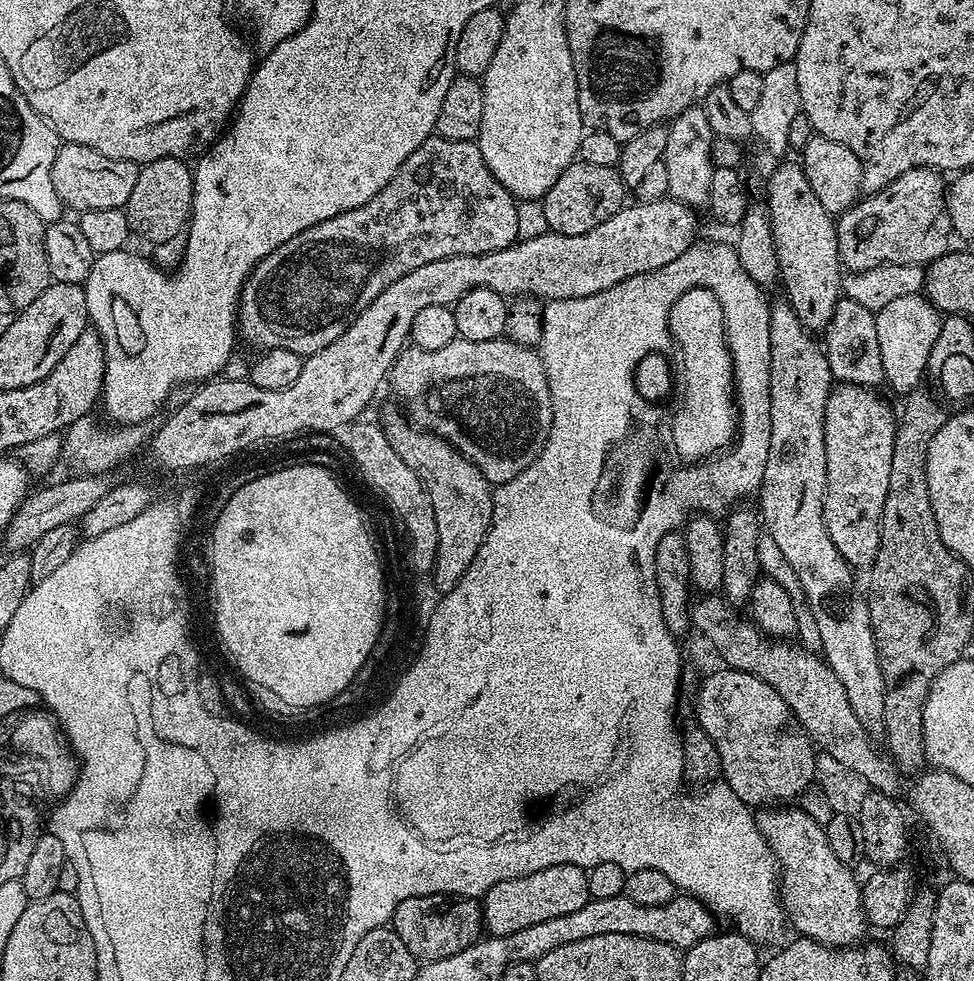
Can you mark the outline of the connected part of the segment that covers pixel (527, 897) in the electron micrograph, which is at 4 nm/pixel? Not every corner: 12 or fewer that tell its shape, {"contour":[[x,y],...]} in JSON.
{"contour":[[569,864],[498,882],[488,936],[582,910],[588,874]]}

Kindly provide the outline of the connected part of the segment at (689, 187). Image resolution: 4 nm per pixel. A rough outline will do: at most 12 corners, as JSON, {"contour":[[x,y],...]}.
{"contour":[[703,107],[672,117],[668,196],[693,210],[710,194],[714,139]]}

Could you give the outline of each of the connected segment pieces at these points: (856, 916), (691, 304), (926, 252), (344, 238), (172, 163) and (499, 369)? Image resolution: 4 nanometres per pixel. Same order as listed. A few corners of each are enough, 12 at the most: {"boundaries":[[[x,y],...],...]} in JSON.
{"boundaries":[[[800,806],[756,816],[801,937],[865,939],[861,881]],[[682,292],[669,335],[680,344],[684,410],[676,442],[710,458],[735,441],[732,356],[723,301]],[[911,168],[839,213],[849,273],[933,264],[954,240],[946,180]],[[476,140],[266,254],[239,339],[307,358],[390,282],[518,239]],[[167,156],[140,168],[126,205],[133,237],[155,246],[192,215],[192,168]],[[408,346],[386,384],[493,486],[538,458],[539,351]]]}

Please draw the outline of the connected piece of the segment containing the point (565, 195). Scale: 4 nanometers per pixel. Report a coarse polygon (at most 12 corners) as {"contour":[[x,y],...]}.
{"contour":[[573,162],[542,198],[549,229],[586,234],[625,207],[616,168]]}

